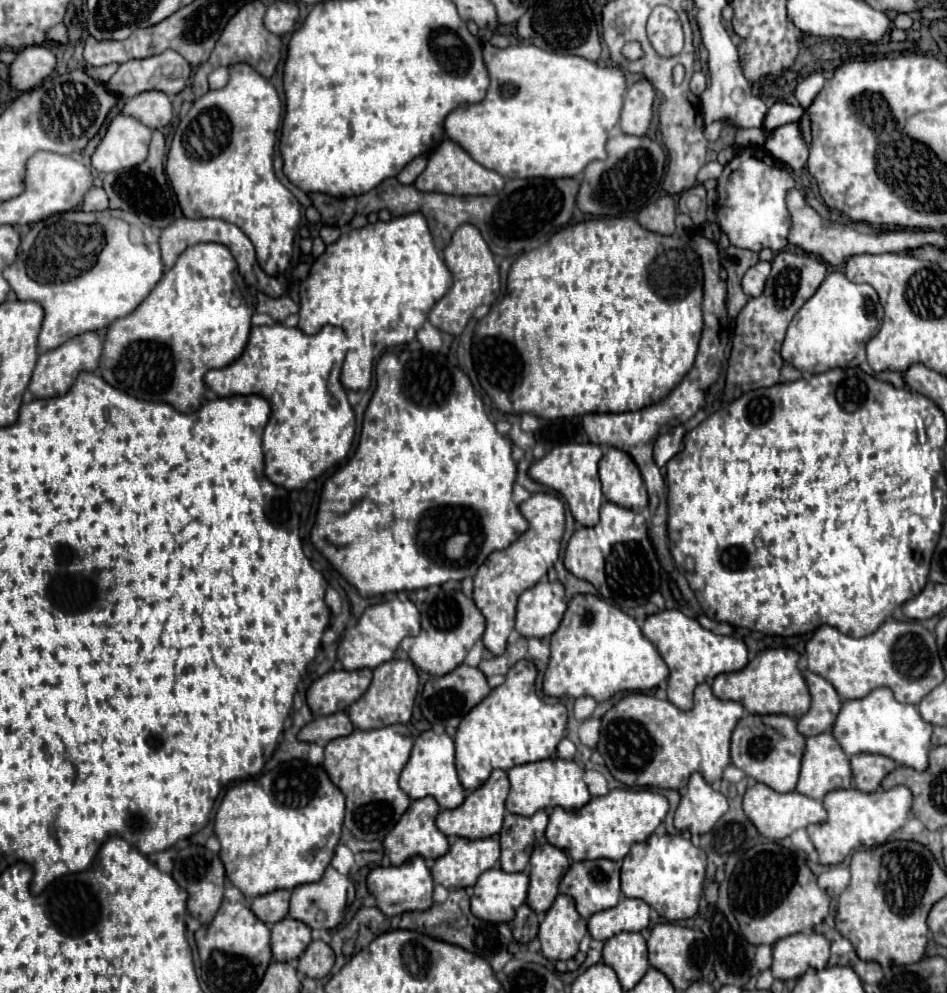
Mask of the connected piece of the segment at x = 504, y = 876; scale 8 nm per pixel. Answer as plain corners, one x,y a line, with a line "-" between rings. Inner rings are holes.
502,869
484,871
470,897
472,915
490,923
508,923
526,901
528,873
506,873

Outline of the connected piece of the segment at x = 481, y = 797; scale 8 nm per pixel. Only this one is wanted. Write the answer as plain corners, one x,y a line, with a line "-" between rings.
496,769
490,773
488,781
478,787
476,791
472,791
464,803
456,809
446,809
446,811
440,811
438,817
436,817
436,827
446,835
456,835
456,837
464,837
464,839
484,839
484,837
492,837
496,835
500,829
502,829
502,821
504,821
504,801
508,797
508,791
510,791
510,783
508,783
508,777
502,769

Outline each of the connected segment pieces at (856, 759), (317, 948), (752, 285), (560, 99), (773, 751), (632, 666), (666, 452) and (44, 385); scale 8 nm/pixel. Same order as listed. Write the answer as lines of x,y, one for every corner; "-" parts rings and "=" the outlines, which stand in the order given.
858,753
850,757
852,767
852,781
858,791
872,793
880,787
884,775
896,769
896,763
884,755
870,755
870,753
=
316,939
308,945
308,949
300,955
298,971
306,977
326,977
334,965
334,951
324,941
=
758,261
752,269
746,271
746,275
744,275
744,279
742,279
744,293
750,295
750,297
762,295
762,289
764,289
764,283
766,283
766,277
768,277
768,275
770,275
770,263
=
490,43
484,45
484,65
490,75
486,97
470,107
460,105
444,119
446,135
464,147
472,159
508,179
574,177
580,175
590,161
606,159
604,143
620,119
622,95
626,91
626,79
618,67
600,67
582,57
550,53
536,45
496,49
=
744,715
730,741
730,757
732,763
752,777
774,791
794,791
800,773
800,761
804,755
806,739
798,733
794,719
786,715
=
574,595
568,603
560,627
550,637
550,661
544,675
542,691
548,697
592,697
606,701
618,691
650,691
668,677
668,667
652,641
648,641
634,617
606,603
596,595
=
678,425
678,427
670,429
668,433
664,433
656,439
656,443
654,443
654,461
656,461
658,467
664,467
678,451
682,451
684,435
686,435
684,425
=
82,333
78,337
72,337
66,343
62,343
60,347
38,355
36,369
32,373
28,389
38,399
50,399
50,397
64,395
68,391
68,387
72,387
72,383
80,371
96,371
98,369
100,353
102,353
102,343
96,333

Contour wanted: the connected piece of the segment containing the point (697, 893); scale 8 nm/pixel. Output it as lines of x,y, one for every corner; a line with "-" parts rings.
650,835
644,843
634,843
622,863
622,893
626,897
644,899
658,915
668,921
694,917
702,897
702,881
706,875
706,853
694,847
682,835

